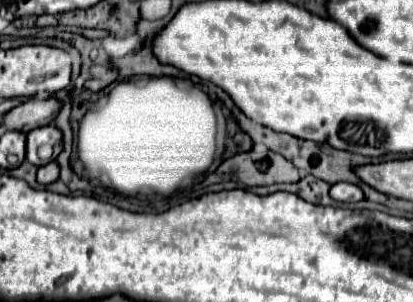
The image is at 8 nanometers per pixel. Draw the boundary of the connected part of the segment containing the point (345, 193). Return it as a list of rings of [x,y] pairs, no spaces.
[[[336,183],[330,189],[330,197],[336,201],[344,201],[344,203],[356,203],[364,199],[364,193],[358,185],[352,183]]]

